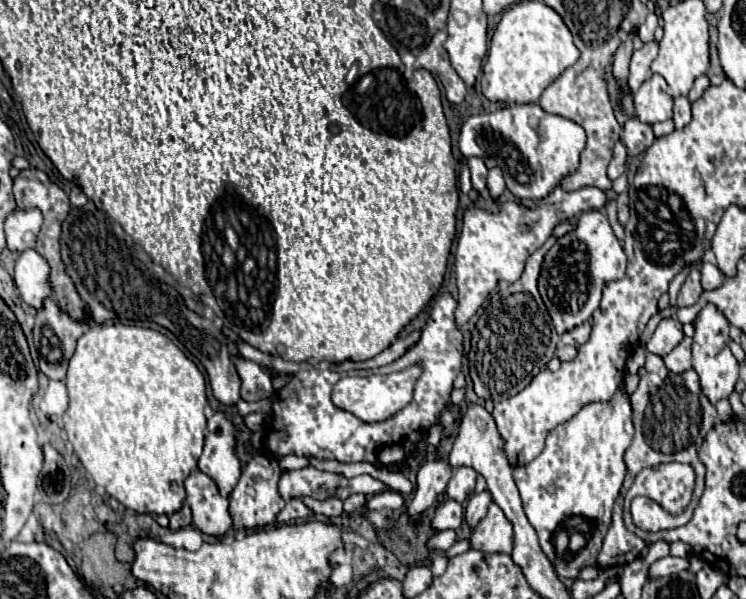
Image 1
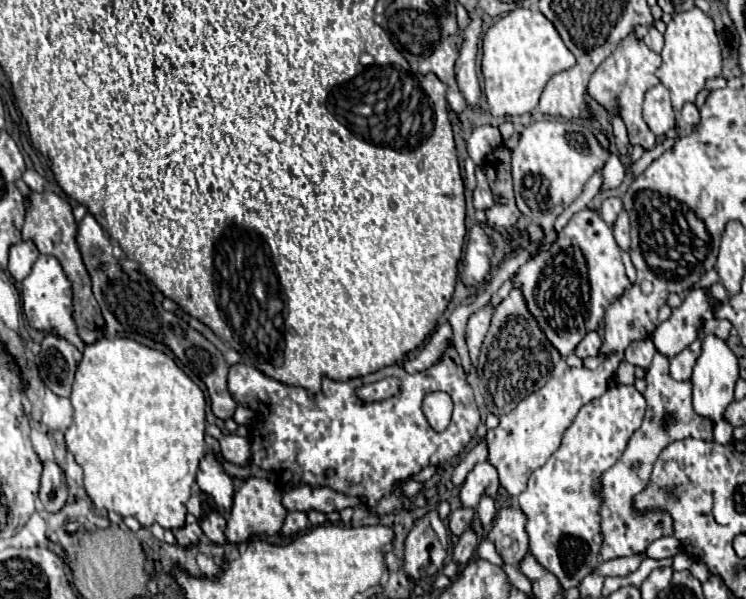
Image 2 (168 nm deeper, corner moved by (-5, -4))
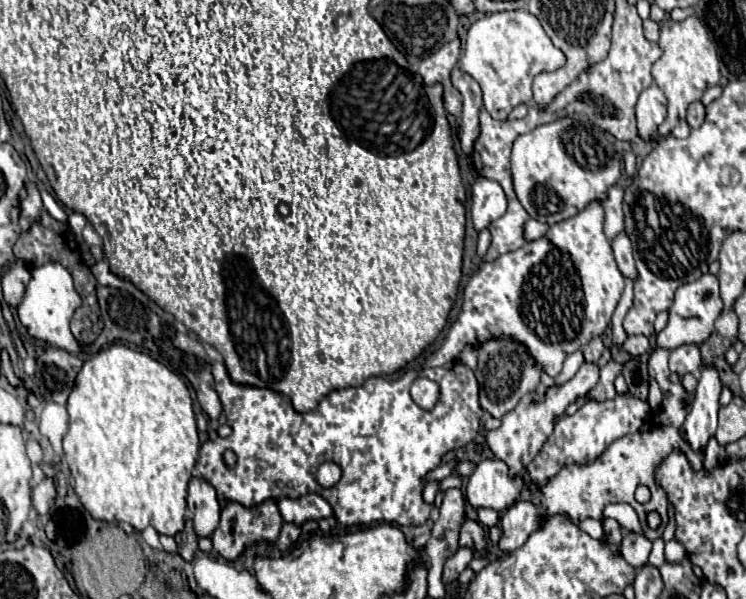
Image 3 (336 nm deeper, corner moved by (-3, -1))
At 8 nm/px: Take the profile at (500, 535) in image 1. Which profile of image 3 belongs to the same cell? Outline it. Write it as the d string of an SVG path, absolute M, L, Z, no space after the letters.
M529 501L513 503L499 519L499 527L503 531L499 539L501 551L515 551L519 549L527 537L539 527L539 519L545 515L541 505L533 505Z

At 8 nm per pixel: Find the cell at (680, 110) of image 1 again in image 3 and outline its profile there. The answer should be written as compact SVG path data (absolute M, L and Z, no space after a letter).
M699 101L691 103L689 109L687 109L687 123L689 123L689 127L699 127L703 123L703 119L705 119L703 103L699 103Z

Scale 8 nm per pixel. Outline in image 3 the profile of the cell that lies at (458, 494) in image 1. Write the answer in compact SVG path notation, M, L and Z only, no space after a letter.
M481 459L469 477L465 497L473 507L503 511L511 507L521 493L523 477L509 477L507 465L497 459Z

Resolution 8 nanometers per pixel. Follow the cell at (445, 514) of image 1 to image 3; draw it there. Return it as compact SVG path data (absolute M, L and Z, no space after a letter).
M465 519L463 525L461 525L459 545L471 547L475 551L485 549L485 533L483 533L483 527L477 521L473 521L473 519Z

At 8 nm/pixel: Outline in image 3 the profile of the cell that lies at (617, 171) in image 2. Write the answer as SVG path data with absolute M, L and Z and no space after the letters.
M591 201L575 217L551 225L545 237L485 263L465 285L459 317L449 327L443 345L421 367L449 363L465 345L477 347L491 337L513 337L527 345L545 373L555 377L567 355L581 349L591 335L607 329L623 287L625 277L603 233L603 207Z

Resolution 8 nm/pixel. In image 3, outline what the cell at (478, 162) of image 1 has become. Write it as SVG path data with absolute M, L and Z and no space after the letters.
M481 175L473 179L471 201L471 217L477 231L489 227L491 221L499 219L507 211L507 197L503 193L503 187Z

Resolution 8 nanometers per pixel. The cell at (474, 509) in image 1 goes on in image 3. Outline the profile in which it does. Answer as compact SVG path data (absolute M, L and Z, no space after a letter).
M459 547L459 551L455 555L451 555L445 561L445 569L443 569L443 583L451 583L459 577L459 573L469 565L469 561L473 559L473 551L469 547Z

